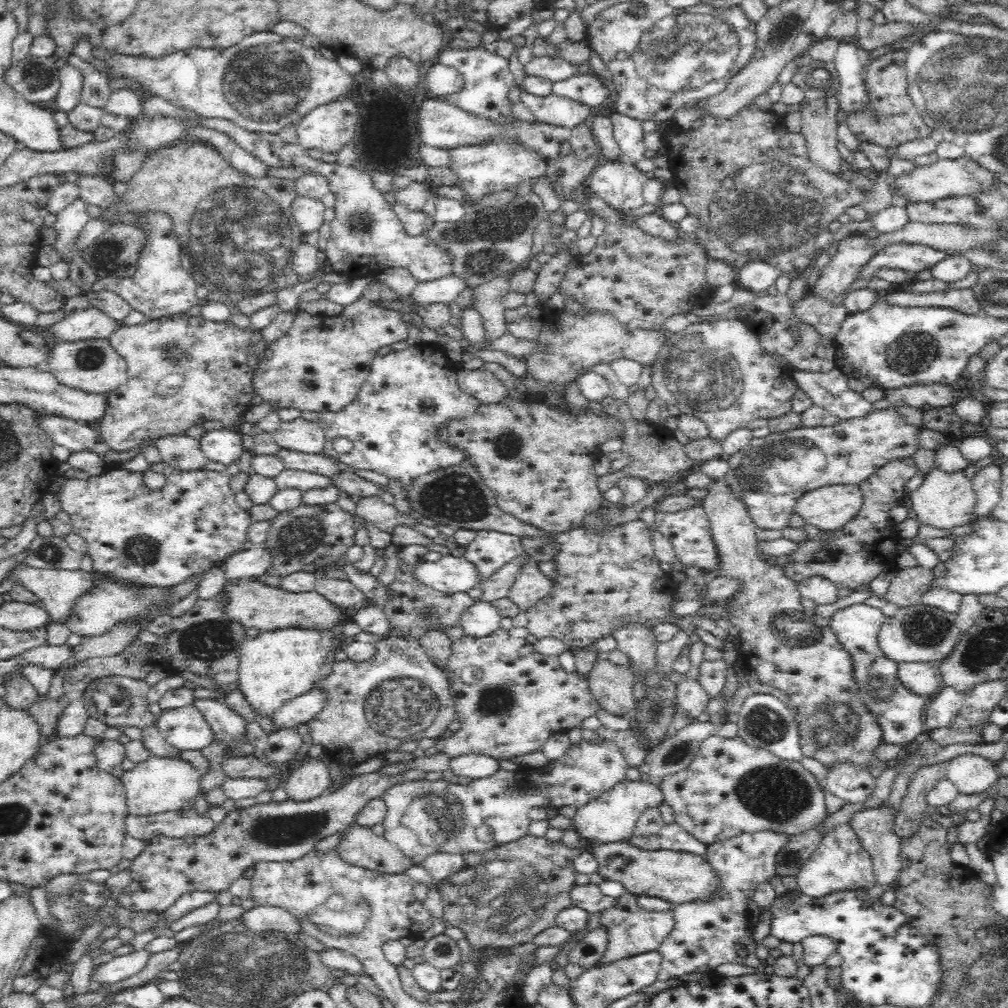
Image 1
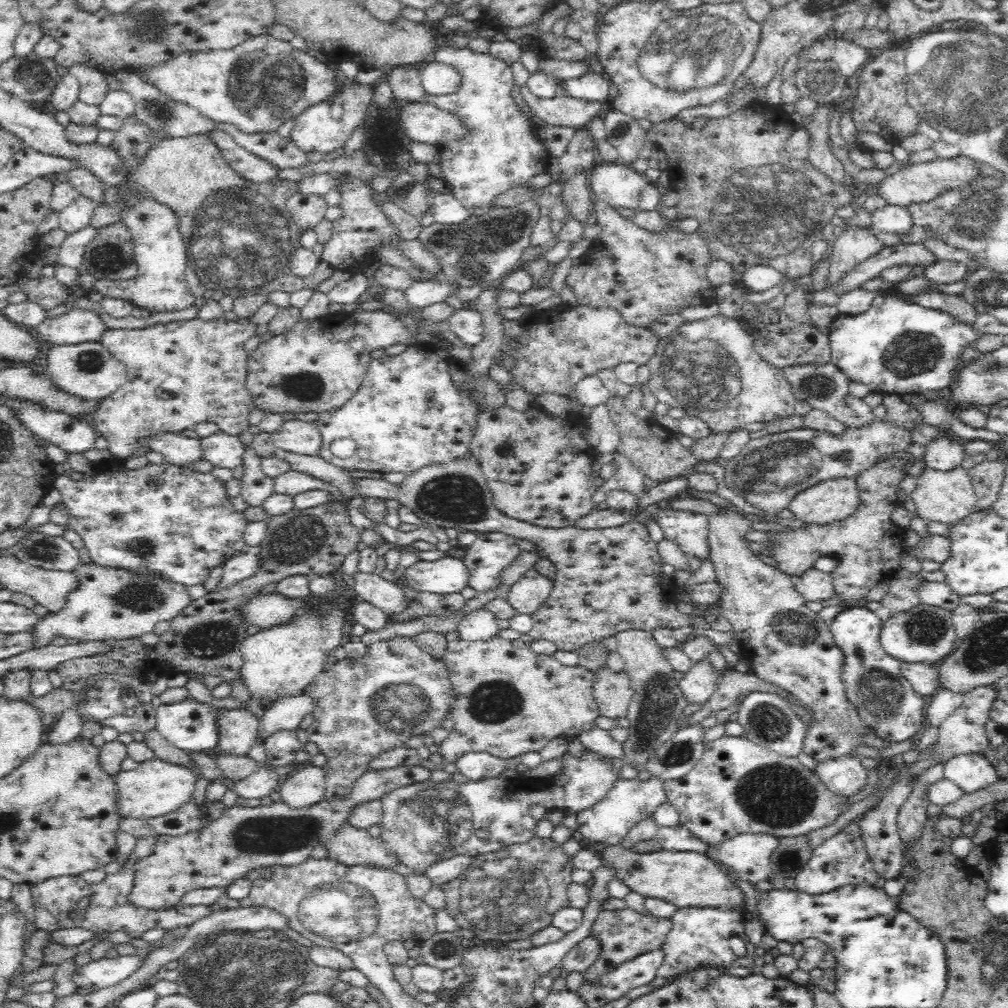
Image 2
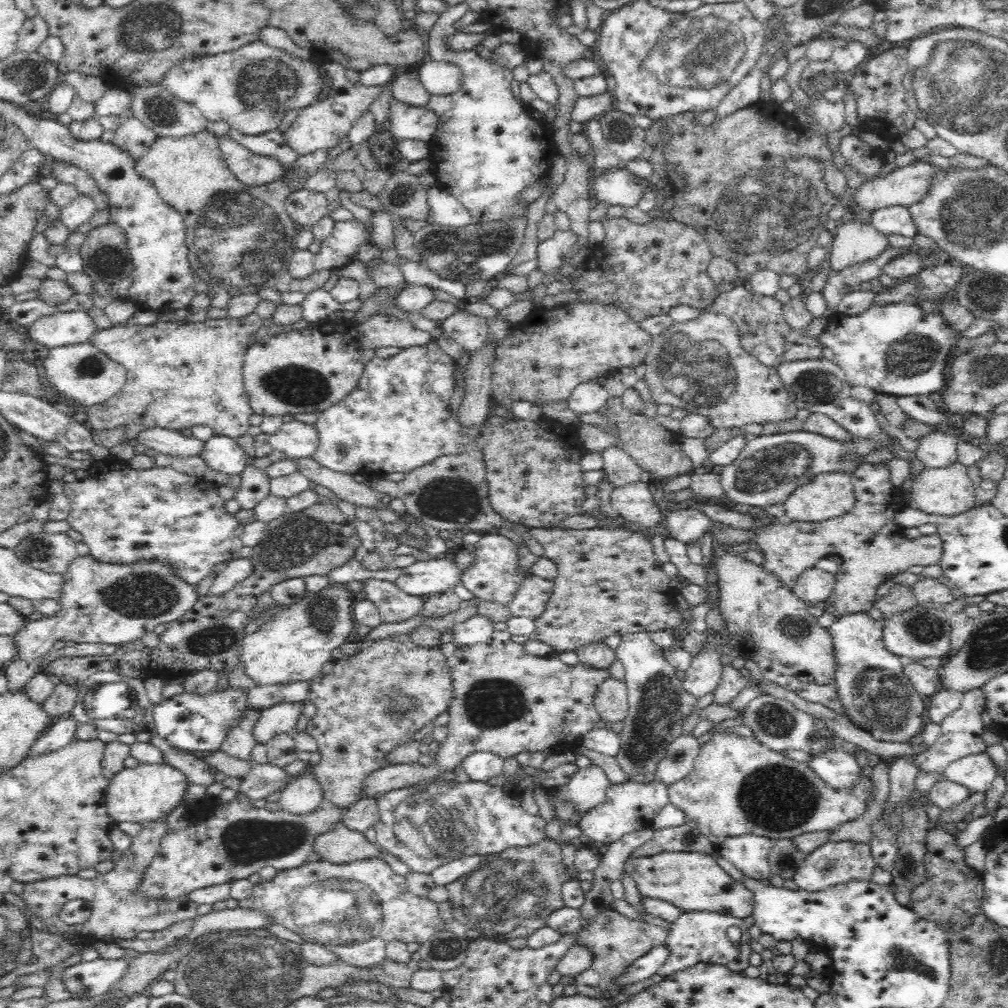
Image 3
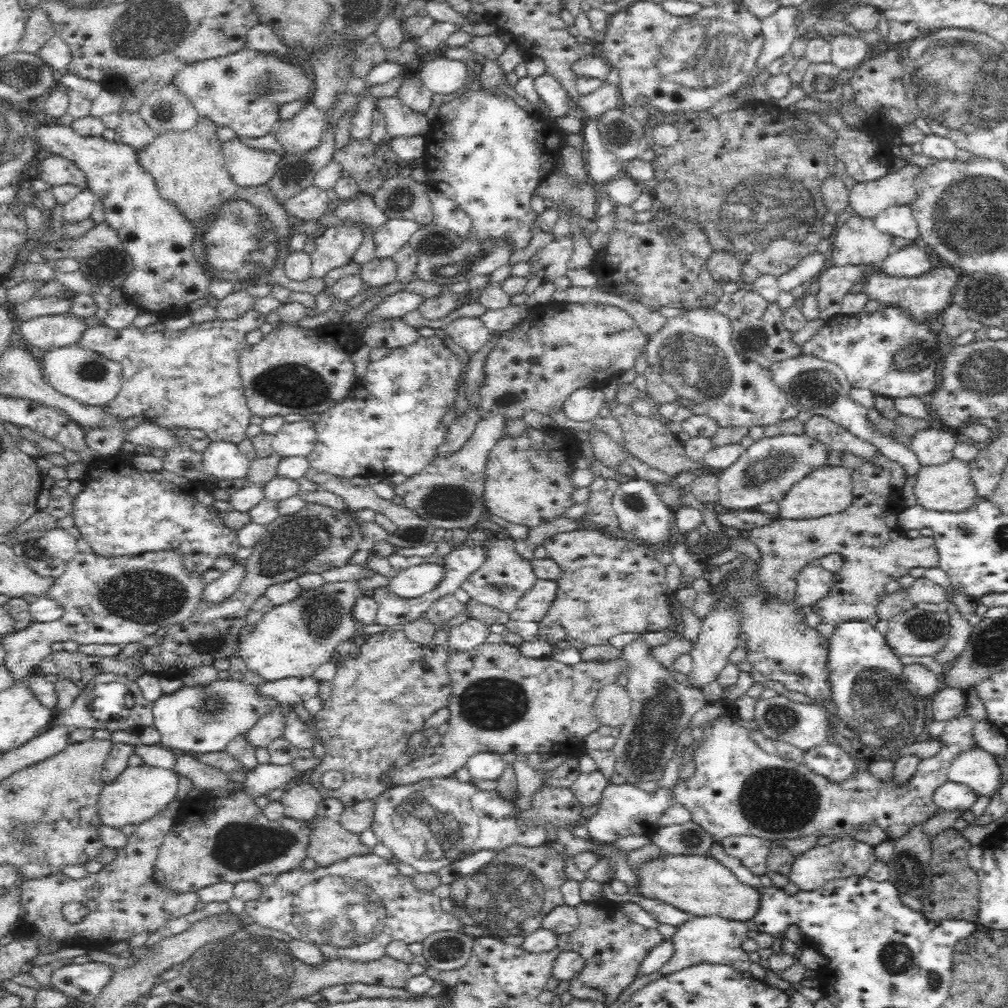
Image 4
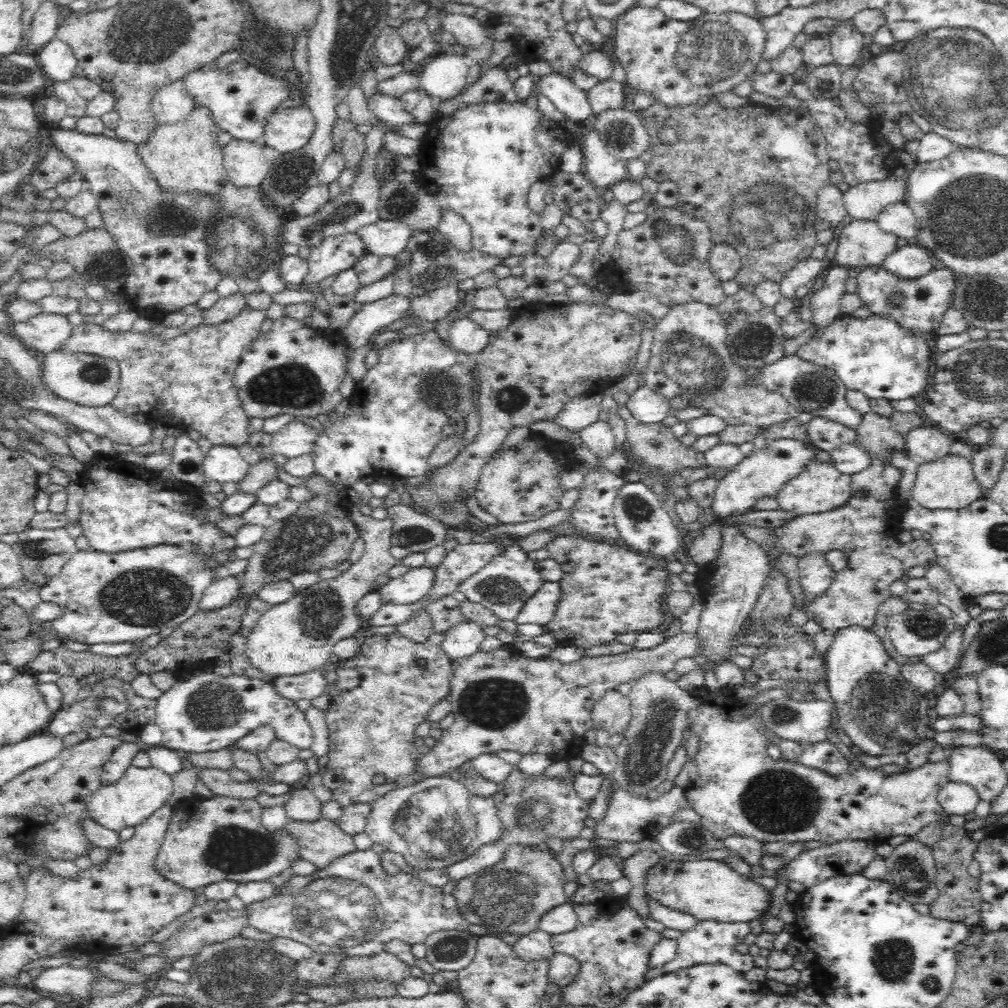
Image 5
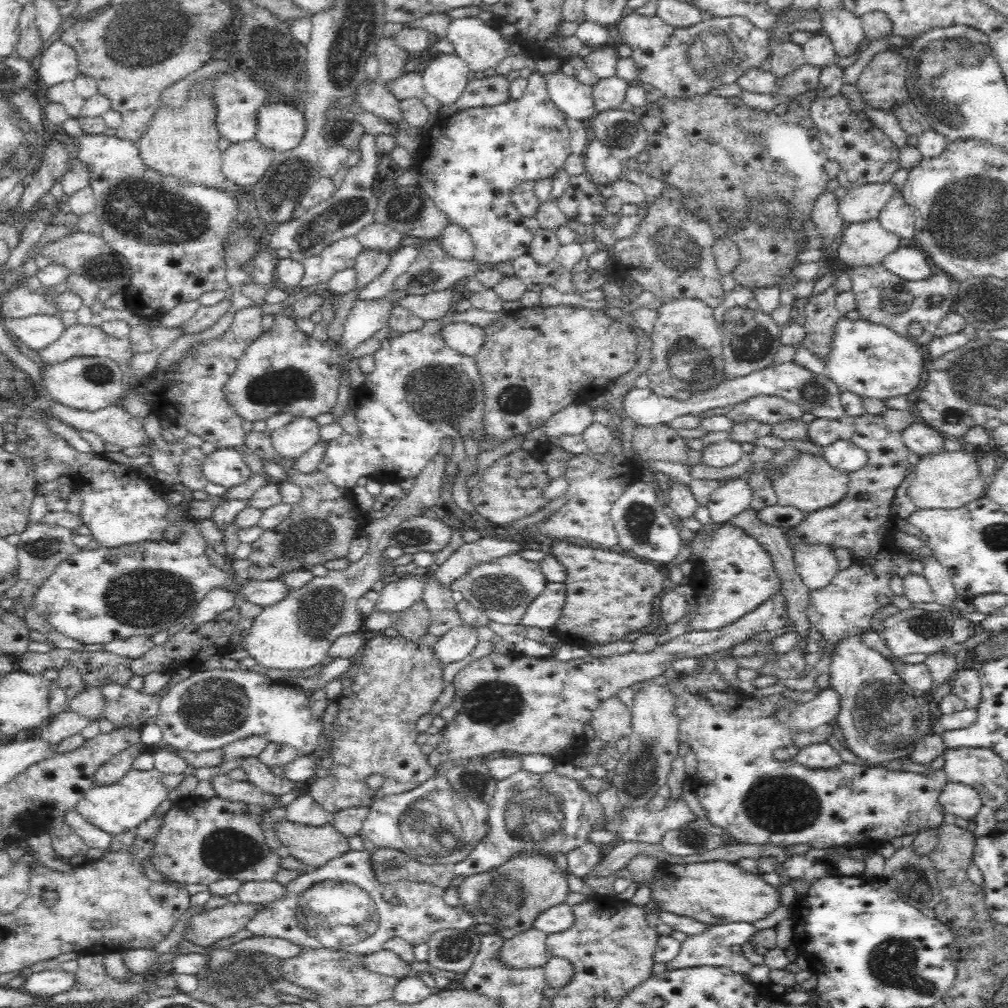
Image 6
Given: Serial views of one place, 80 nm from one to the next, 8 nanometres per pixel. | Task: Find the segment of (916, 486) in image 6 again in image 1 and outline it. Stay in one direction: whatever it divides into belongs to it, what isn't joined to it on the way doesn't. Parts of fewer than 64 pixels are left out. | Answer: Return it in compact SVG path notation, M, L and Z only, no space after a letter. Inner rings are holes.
M930 468L923 476L921 485L910 493L907 498L913 510L916 510L919 522L934 528L954 528L962 526L973 520L975 516L974 506L976 504L975 492L971 485L971 478L964 470L958 472L944 472L938 468Z

